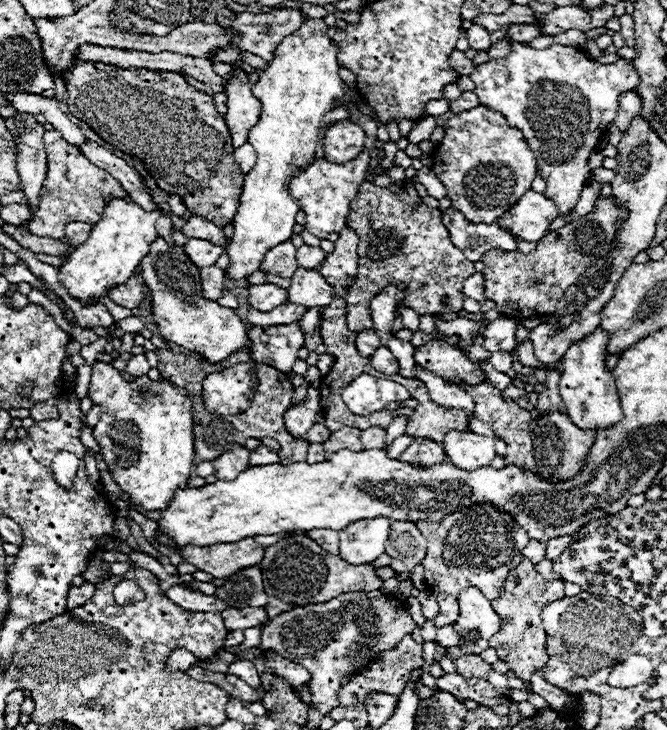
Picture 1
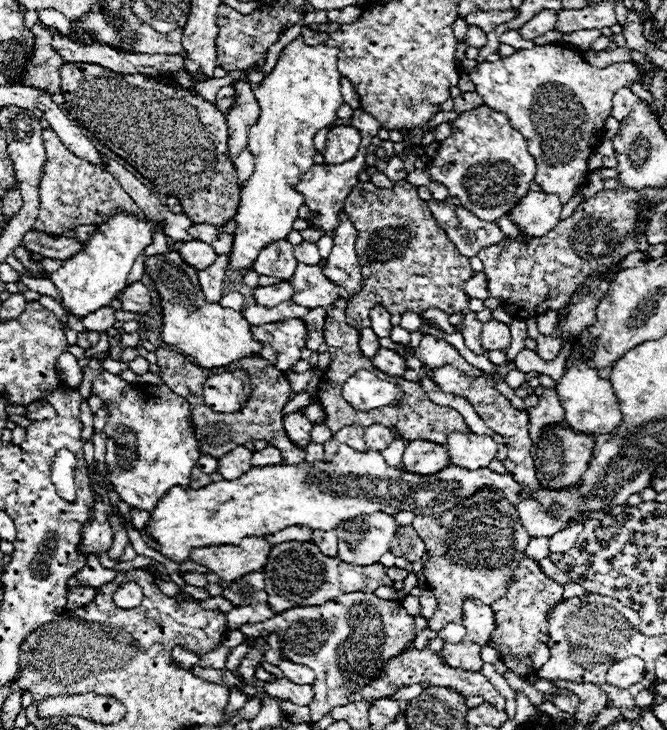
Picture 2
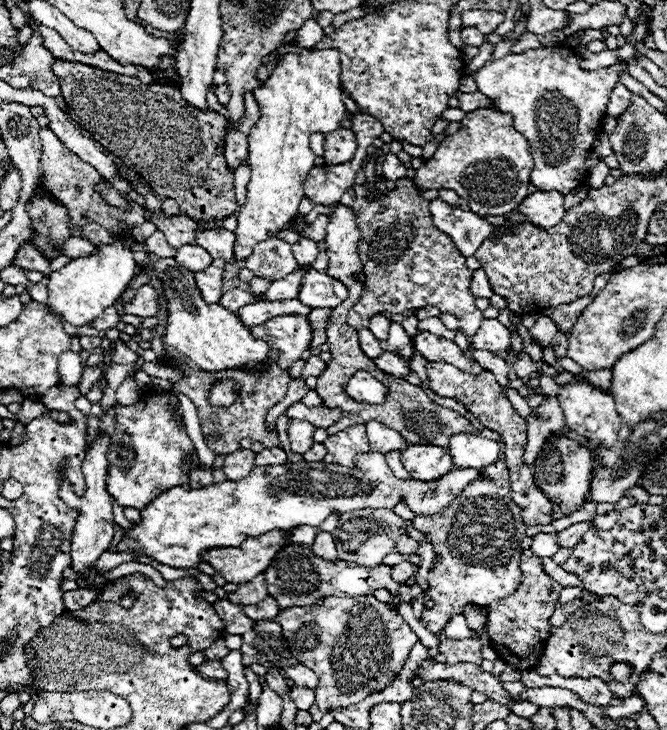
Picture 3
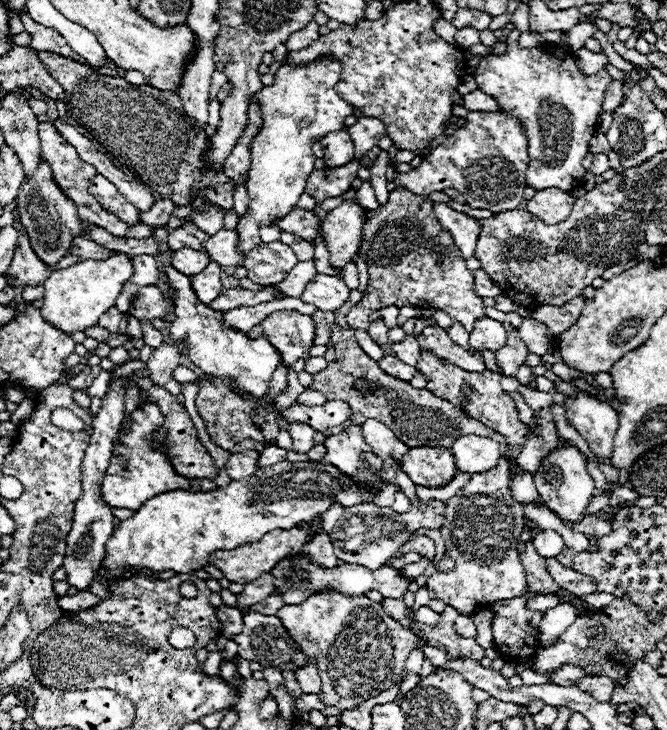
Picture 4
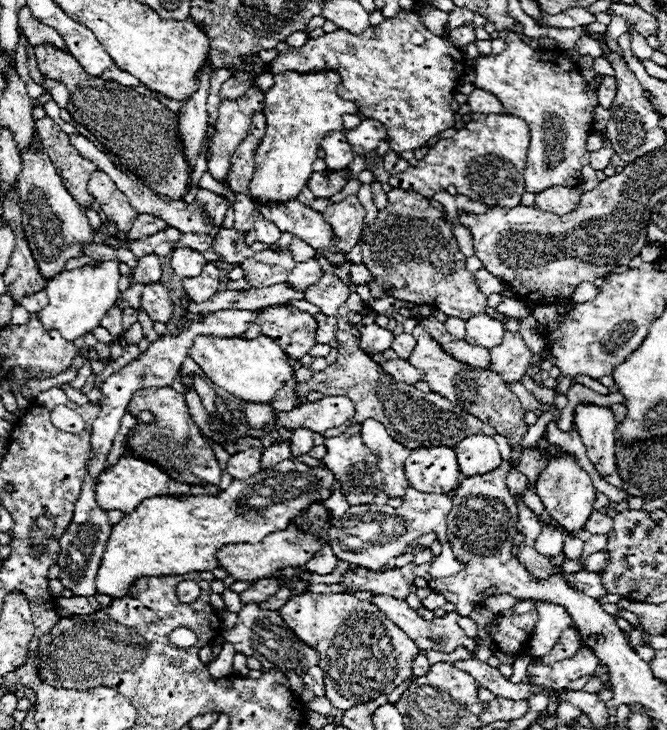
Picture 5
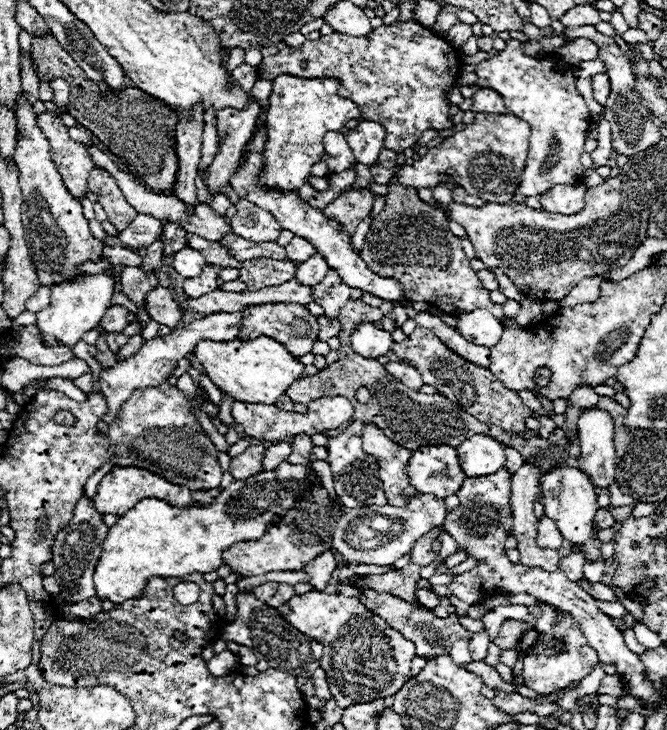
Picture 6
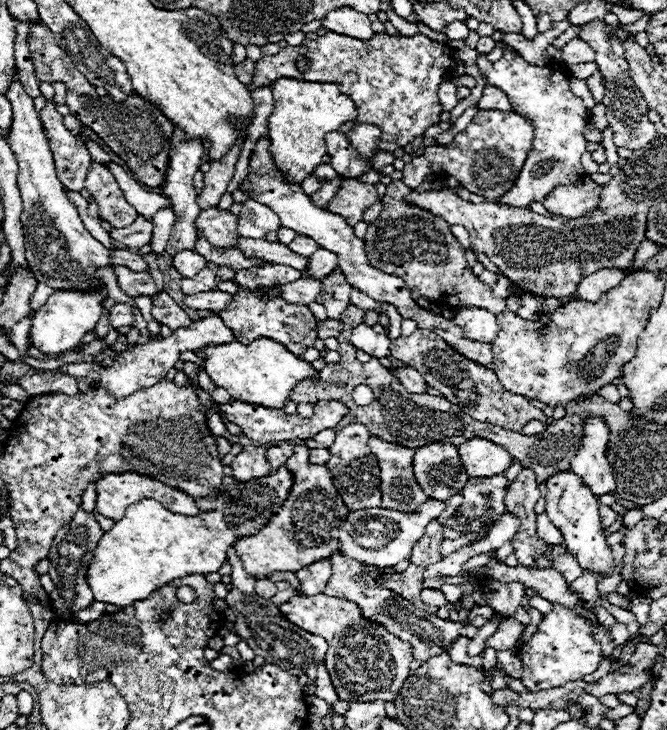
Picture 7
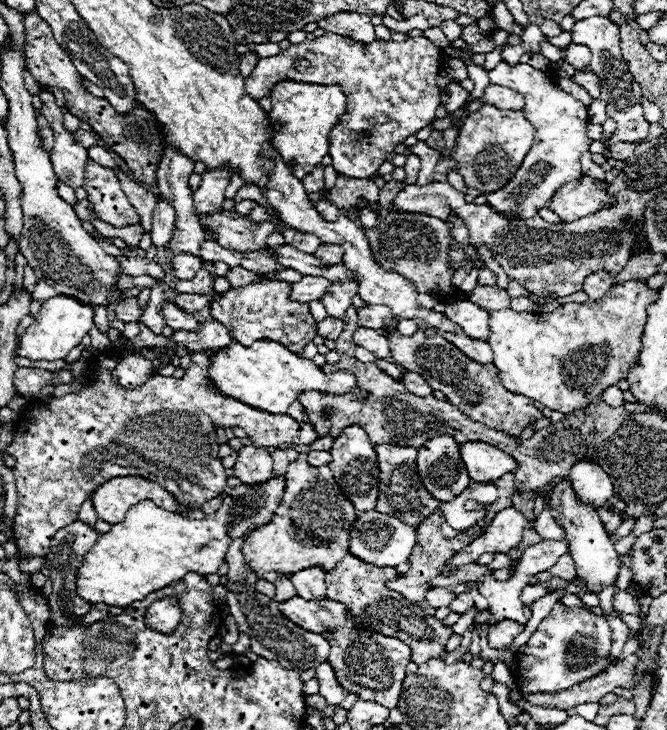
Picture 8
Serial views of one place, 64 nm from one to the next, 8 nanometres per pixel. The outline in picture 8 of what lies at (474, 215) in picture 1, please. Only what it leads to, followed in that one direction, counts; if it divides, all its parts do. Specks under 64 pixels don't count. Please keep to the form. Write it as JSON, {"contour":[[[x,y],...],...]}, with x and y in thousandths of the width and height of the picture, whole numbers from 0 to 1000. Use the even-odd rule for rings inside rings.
{"contour":[[[726,142],[717,153],[699,162],[690,186],[684,189],[678,208],[684,219],[681,233],[690,236],[702,258],[717,260],[720,266],[744,263],[747,258],[756,258],[780,230],[783,219],[801,197],[801,181],[801,173],[780,151],[750,151],[744,145]],[[615,211],[612,219],[609,219],[609,227],[606,227],[606,236],[609,236],[606,252],[624,252],[627,249],[627,236],[630,236],[630,216]]]}

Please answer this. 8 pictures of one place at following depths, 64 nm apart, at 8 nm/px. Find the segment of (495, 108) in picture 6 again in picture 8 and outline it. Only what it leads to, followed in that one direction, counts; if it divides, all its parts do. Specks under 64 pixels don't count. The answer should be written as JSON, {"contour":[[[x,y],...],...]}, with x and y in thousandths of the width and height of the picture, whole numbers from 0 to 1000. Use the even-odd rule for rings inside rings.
{"contour":[[[732,115],[726,123],[726,132],[723,132],[723,142],[738,142],[753,151],[780,151],[786,137],[774,126],[765,126],[765,121]]]}

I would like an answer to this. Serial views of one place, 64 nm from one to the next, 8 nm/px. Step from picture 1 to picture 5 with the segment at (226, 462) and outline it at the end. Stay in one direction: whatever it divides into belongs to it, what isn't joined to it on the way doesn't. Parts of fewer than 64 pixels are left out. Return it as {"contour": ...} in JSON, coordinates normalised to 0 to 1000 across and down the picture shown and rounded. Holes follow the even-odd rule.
{"contour":[[[375,614],[375,616],[357,619],[345,625],[339,647],[351,658],[369,658],[372,652],[381,652],[384,647],[390,647],[390,627],[393,627],[393,614]]]}

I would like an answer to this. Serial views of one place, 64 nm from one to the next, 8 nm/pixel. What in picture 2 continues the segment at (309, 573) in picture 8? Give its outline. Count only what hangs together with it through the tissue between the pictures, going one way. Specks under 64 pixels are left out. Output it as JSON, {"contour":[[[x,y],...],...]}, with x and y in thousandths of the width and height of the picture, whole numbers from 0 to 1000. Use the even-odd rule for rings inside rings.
{"contour":[[[501,726],[495,729],[468,729],[468,742],[477,745],[489,762],[507,762],[507,734]]]}

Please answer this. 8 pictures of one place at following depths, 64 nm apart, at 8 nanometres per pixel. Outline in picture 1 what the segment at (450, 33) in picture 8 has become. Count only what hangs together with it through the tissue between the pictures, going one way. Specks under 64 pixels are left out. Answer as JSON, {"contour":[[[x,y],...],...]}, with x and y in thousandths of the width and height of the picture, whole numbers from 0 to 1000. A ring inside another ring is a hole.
{"contour":[[[708,33],[702,41],[699,41],[699,52],[702,52],[702,60],[708,68],[732,68],[738,55],[735,55],[735,44],[717,33]]]}

